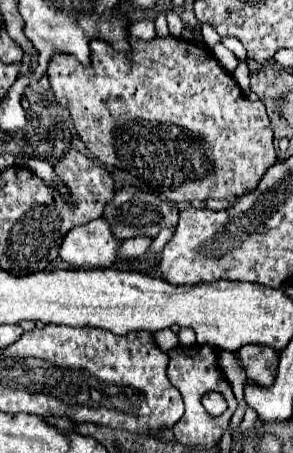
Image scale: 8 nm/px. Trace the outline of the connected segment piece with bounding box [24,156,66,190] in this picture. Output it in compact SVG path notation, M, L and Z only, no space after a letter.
M26 156L24 162L28 164L30 170L36 172L38 178L42 178L42 182L48 182L48 186L52 186L54 190L60 190L60 188L66 188L64 182L60 182L60 178L56 178L54 174L54 166L46 160L40 160L40 158L34 158L34 156Z

